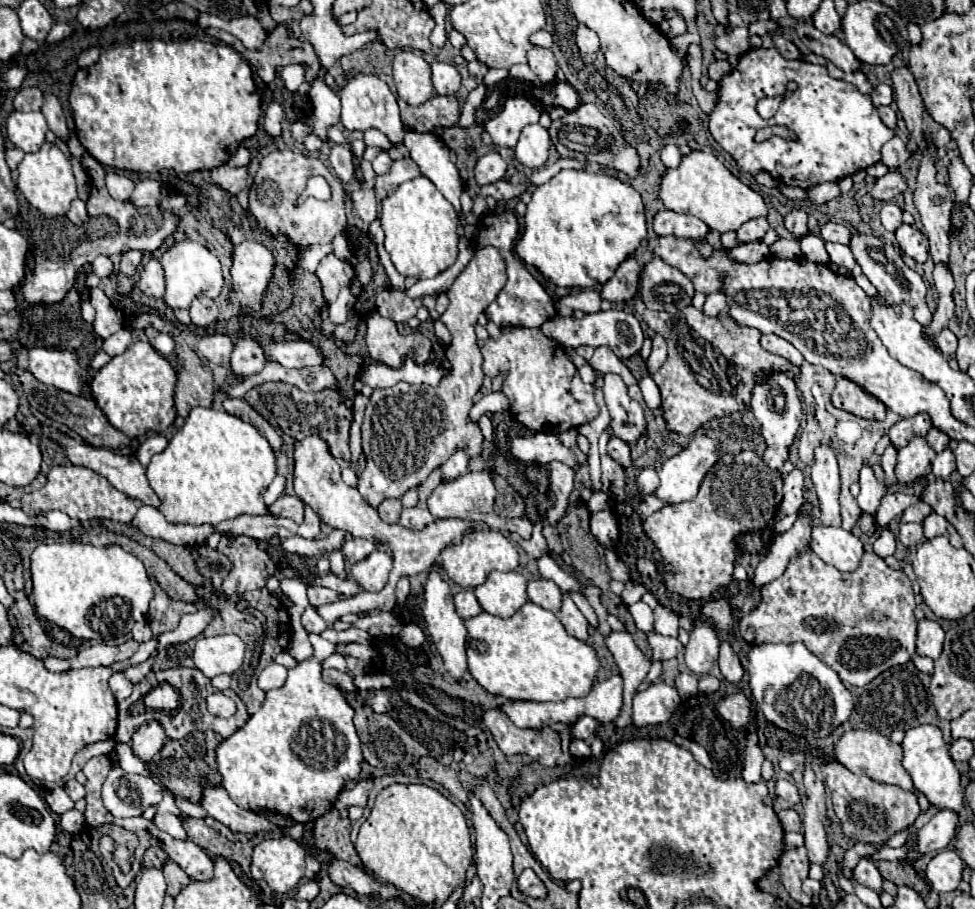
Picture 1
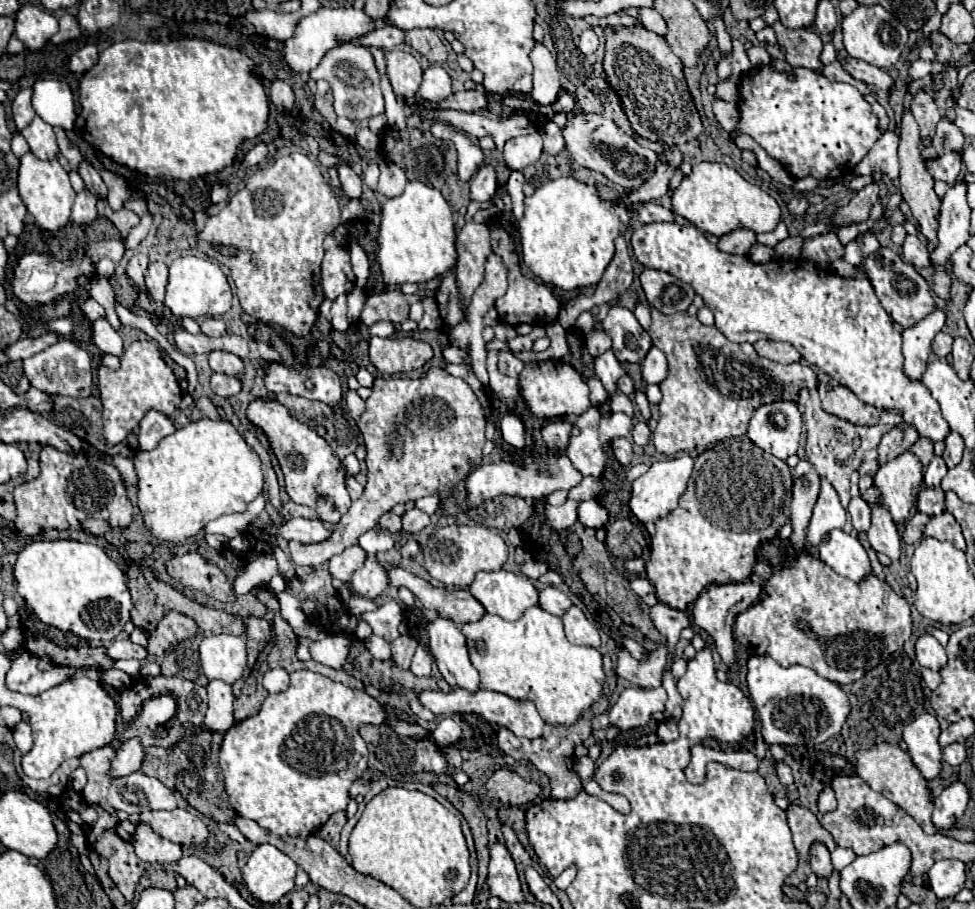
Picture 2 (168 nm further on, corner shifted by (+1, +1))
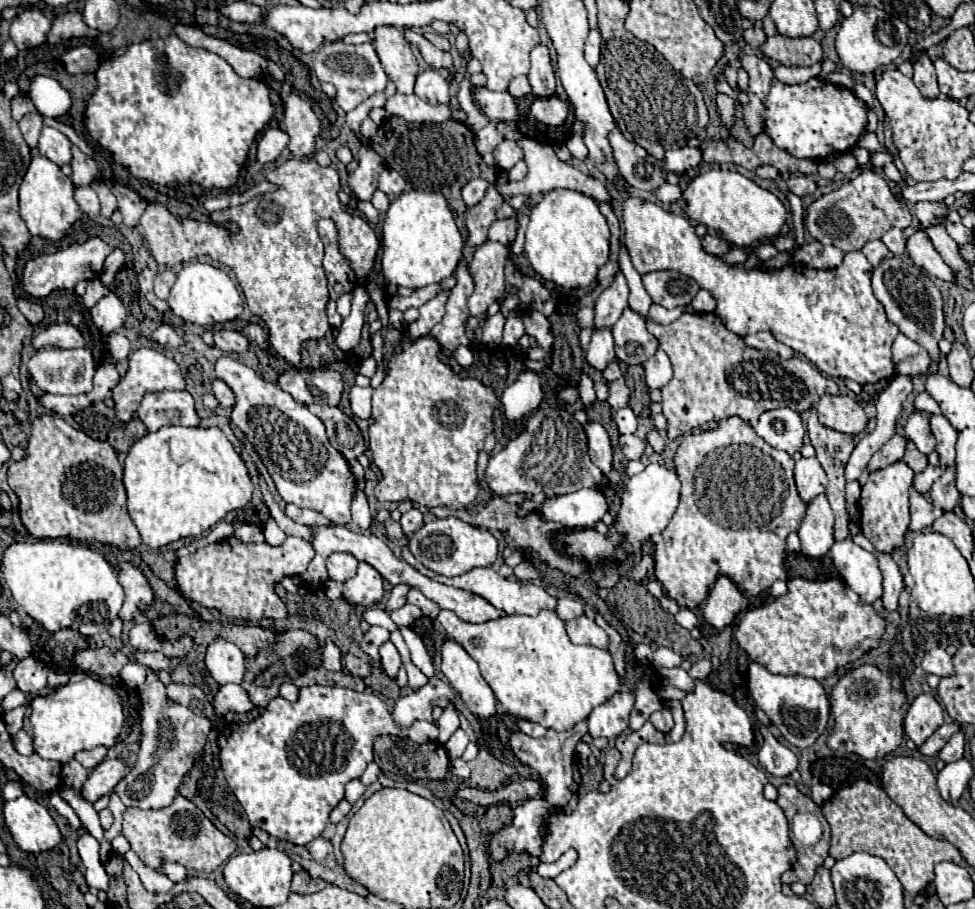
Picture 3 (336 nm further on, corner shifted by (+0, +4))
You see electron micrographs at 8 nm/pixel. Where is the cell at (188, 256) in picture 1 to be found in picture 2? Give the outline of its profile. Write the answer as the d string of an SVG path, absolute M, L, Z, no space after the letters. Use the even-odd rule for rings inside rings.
M189 255L189 257L175 259L169 265L169 285L167 285L165 305L171 309L175 317L193 317L193 319L217 317L231 311L233 293L219 265L215 265L209 259Z

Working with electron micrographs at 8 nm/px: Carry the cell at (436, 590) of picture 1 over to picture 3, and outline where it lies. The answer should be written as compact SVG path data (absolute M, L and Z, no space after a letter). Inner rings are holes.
M452 638L442 640L442 672L472 714L480 718L496 714L498 700L492 688L482 678L478 664Z

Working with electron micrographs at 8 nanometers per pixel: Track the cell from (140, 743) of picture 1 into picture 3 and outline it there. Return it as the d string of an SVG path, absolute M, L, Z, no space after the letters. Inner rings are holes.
M120 756L112 758L112 760L110 758L104 760L90 772L88 780L82 786L82 796L90 802L96 802L100 796L112 792L114 786L126 776L128 770L130 768L126 766L124 758L120 758Z

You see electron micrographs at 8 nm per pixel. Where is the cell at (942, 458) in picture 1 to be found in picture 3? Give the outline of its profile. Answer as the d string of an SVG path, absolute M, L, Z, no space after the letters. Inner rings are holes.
M928 466L924 472L920 472L916 478L914 478L914 488L920 492L920 494L926 494L930 490L930 486L934 484L936 478L940 478L944 472L942 466Z

